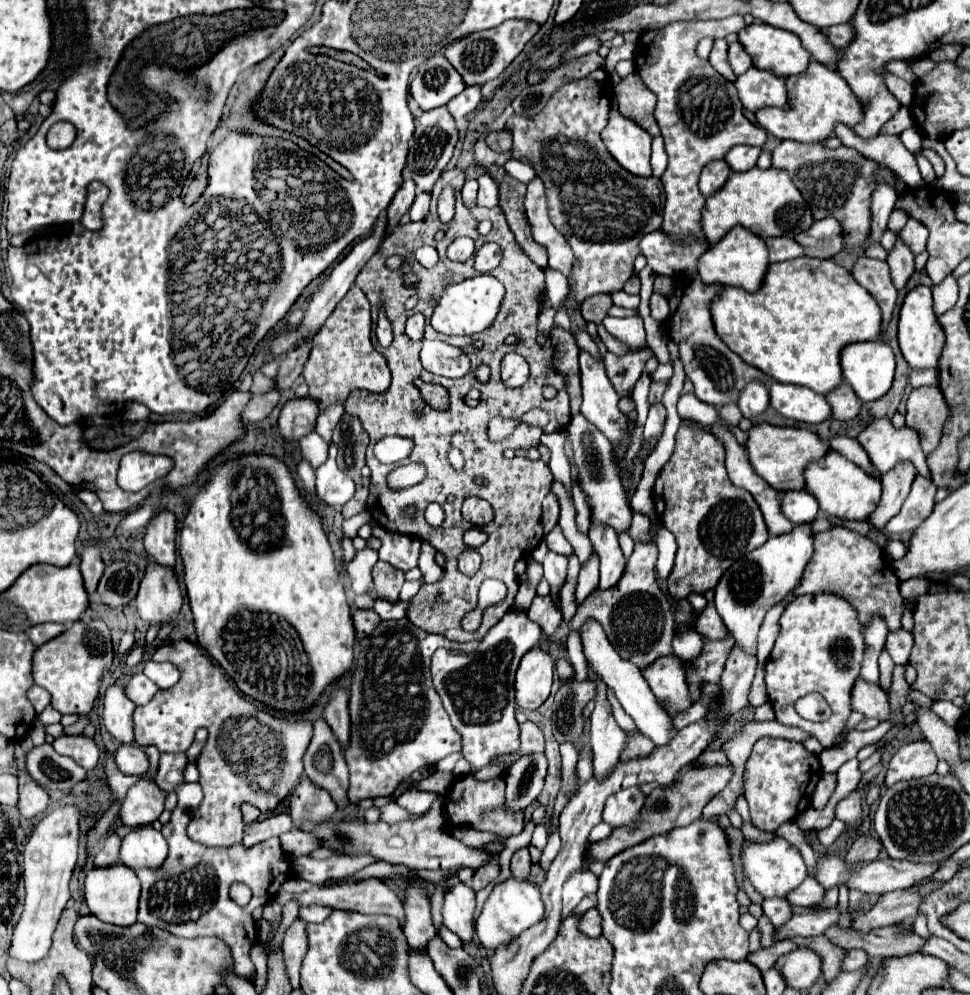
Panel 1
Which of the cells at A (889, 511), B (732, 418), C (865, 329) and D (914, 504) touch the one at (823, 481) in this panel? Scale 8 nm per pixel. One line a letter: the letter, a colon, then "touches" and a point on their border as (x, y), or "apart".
A: touches (879, 499)
B: apart
C: apart
D: apart

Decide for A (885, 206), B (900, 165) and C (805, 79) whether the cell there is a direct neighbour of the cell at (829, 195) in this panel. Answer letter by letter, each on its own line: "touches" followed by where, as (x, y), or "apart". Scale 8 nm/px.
A: touches (870, 201)
B: touches (859, 152)
C: touches (800, 142)

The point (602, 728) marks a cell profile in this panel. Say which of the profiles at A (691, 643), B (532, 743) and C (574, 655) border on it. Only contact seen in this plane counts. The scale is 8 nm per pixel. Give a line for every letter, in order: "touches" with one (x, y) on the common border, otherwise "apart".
A: apart
B: apart
C: touches (587, 671)

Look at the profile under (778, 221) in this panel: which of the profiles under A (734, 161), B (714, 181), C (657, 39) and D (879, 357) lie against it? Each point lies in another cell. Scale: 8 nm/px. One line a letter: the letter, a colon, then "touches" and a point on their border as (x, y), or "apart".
A: touches (743, 172)
B: touches (721, 187)
C: touches (701, 220)
D: apart

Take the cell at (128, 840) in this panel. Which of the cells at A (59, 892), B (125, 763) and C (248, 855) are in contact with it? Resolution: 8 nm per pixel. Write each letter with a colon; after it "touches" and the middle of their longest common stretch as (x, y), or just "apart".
A: apart
B: apart
C: touches (164, 858)

